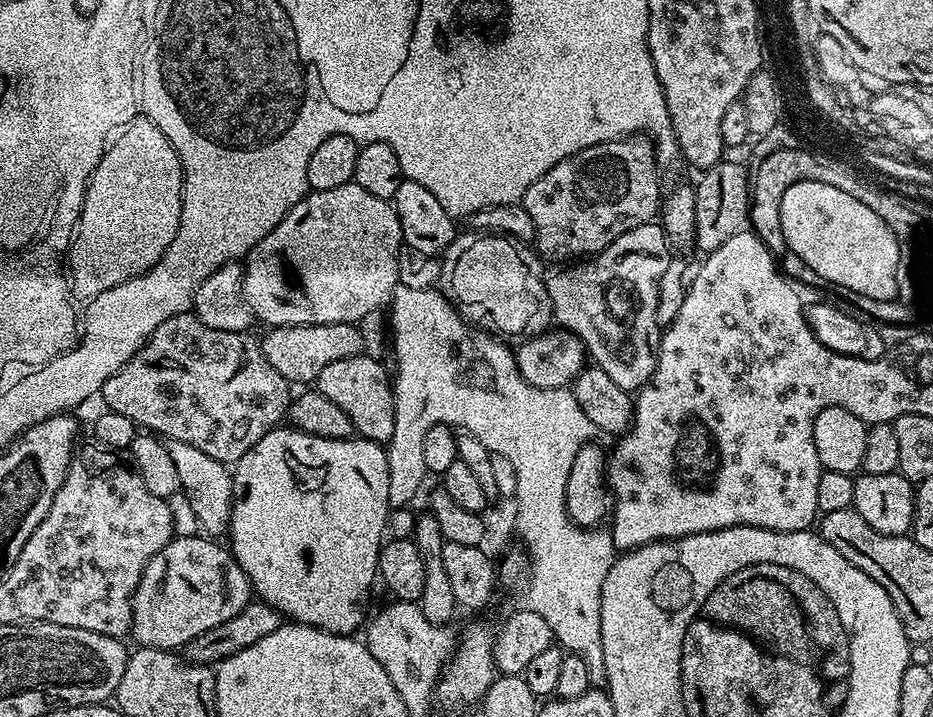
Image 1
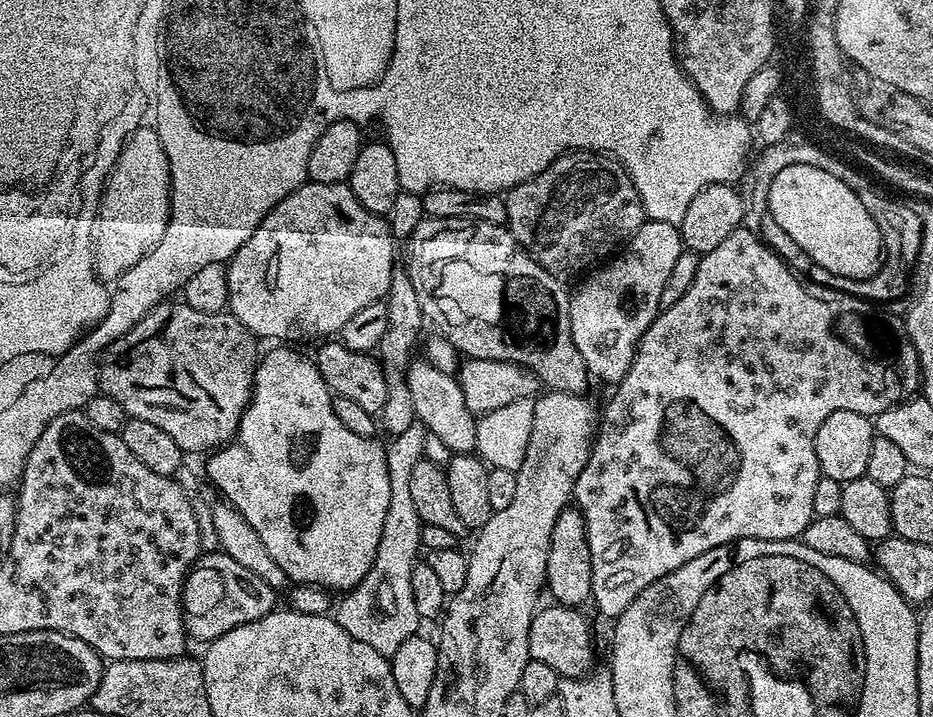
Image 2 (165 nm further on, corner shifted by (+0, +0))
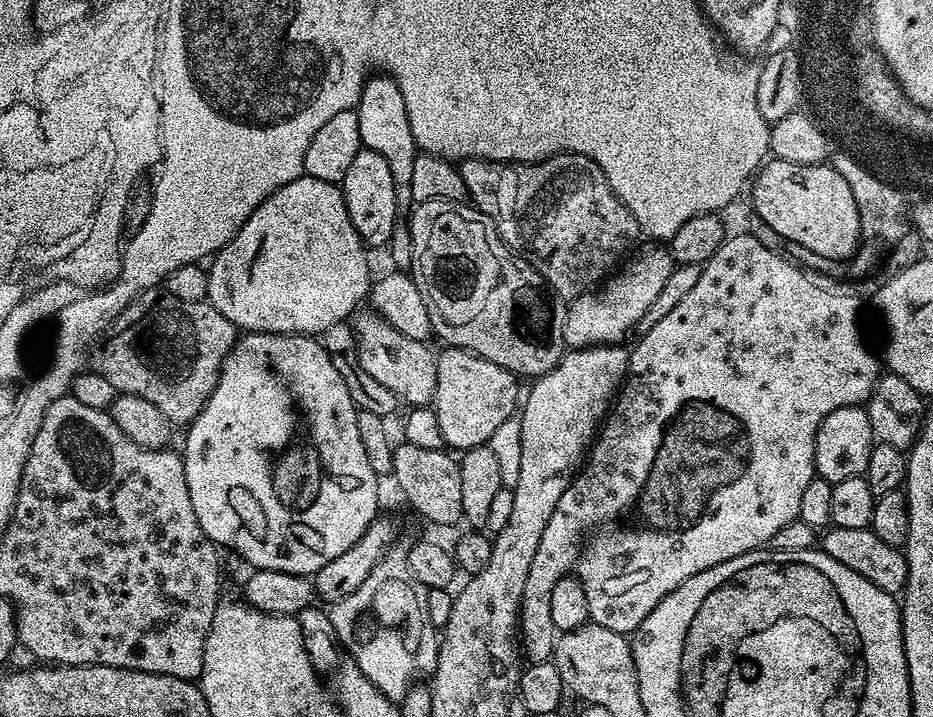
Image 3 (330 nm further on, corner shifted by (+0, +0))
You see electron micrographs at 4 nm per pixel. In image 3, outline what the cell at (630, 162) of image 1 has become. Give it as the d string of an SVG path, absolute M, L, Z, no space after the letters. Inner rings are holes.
M560 152L535 164L514 164L499 160L459 161L462 182L466 182L467 199L490 218L500 241L524 257L557 297L571 302L577 296L595 289L617 267L616 259L638 236L636 219L614 194L602 166L582 154Z

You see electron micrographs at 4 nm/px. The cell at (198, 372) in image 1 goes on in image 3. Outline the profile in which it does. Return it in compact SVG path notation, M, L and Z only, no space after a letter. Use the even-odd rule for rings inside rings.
M149 290L135 296L104 329L91 349L90 368L93 372L100 372L102 378L107 378L117 393L146 398L166 414L173 426L187 426L204 409L218 382L224 360L232 353L237 339L236 327L211 304L203 300L182 302L182 298Z

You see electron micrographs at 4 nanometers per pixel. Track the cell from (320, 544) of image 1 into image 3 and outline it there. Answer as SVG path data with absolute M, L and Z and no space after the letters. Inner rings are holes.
M249 332L241 335L233 346L232 353L225 358L218 382L204 404L204 409L187 425L186 432L188 437L184 440L184 448L182 447L182 459L186 470L186 486L190 490L190 506L194 506L194 514L198 514L198 526L202 526L213 544L221 549L229 548L229 553L240 556L256 570L265 568L311 577L322 570L326 562L334 562L338 554L346 554L346 550L350 550L350 546L354 546L354 542L366 534L370 522L381 511L380 488L376 485L378 477L374 470L370 470L370 462L358 434L356 403L350 398L350 390L346 390L342 374L334 370L334 362L319 339L311 336L287 336L281 332Z

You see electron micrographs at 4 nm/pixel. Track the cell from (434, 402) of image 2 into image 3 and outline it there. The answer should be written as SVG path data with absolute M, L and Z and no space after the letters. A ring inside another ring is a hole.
M371 310L357 311L350 320L352 333L356 336L356 353L358 362L374 382L382 382L386 390L396 395L397 401L408 406L428 406L436 399L436 369L435 351L431 352L423 340L406 338L394 326L390 326L377 312Z

